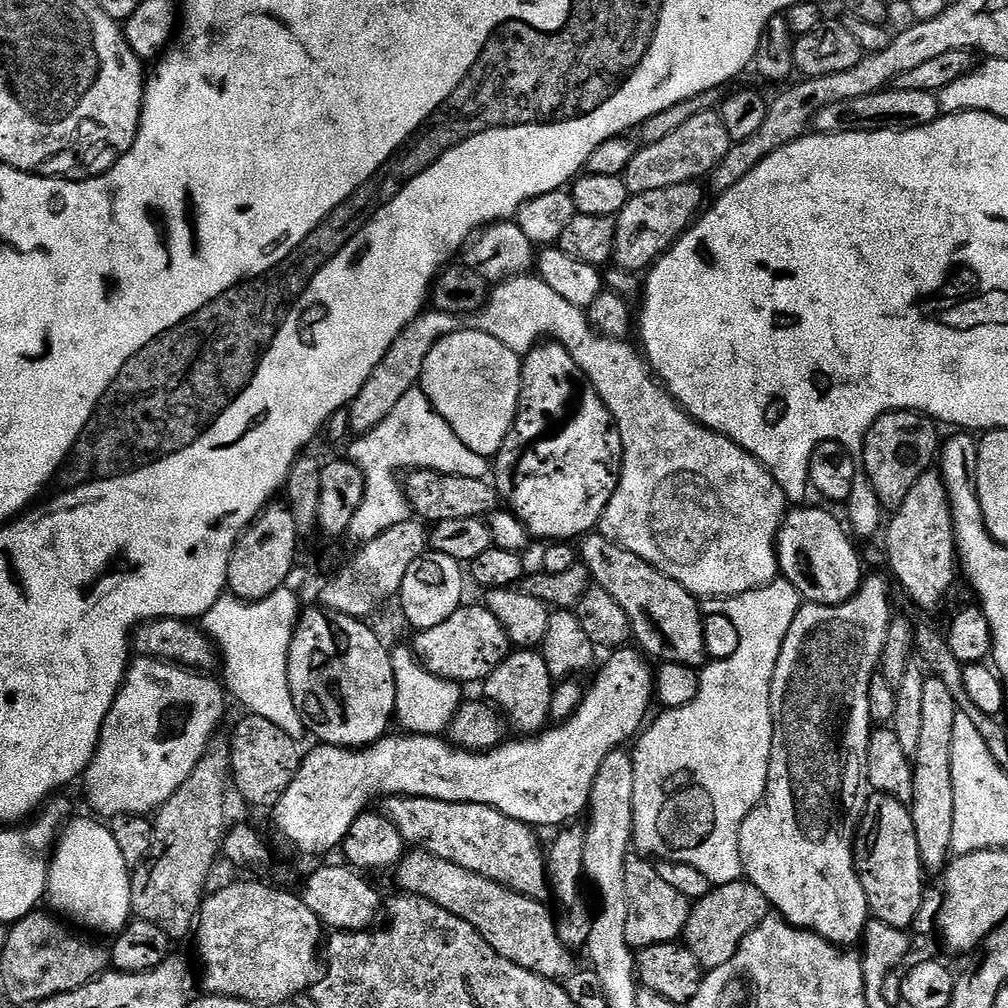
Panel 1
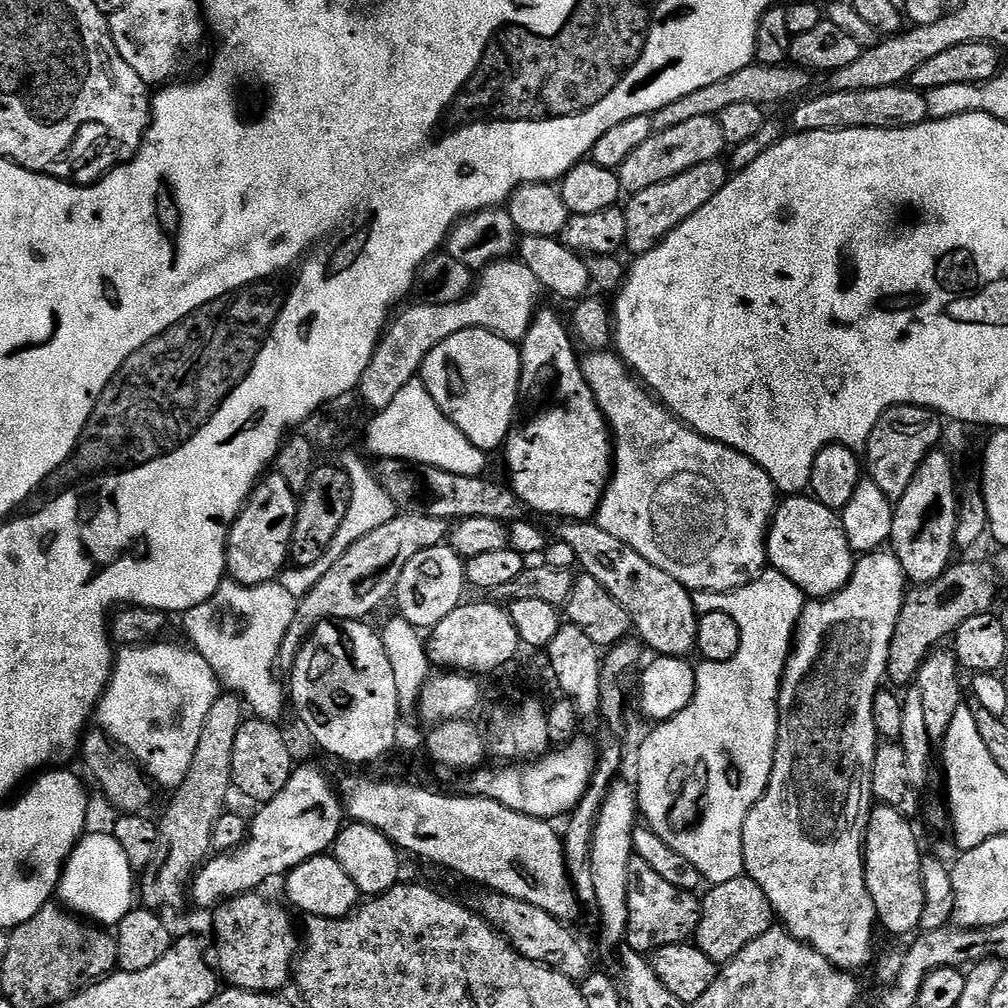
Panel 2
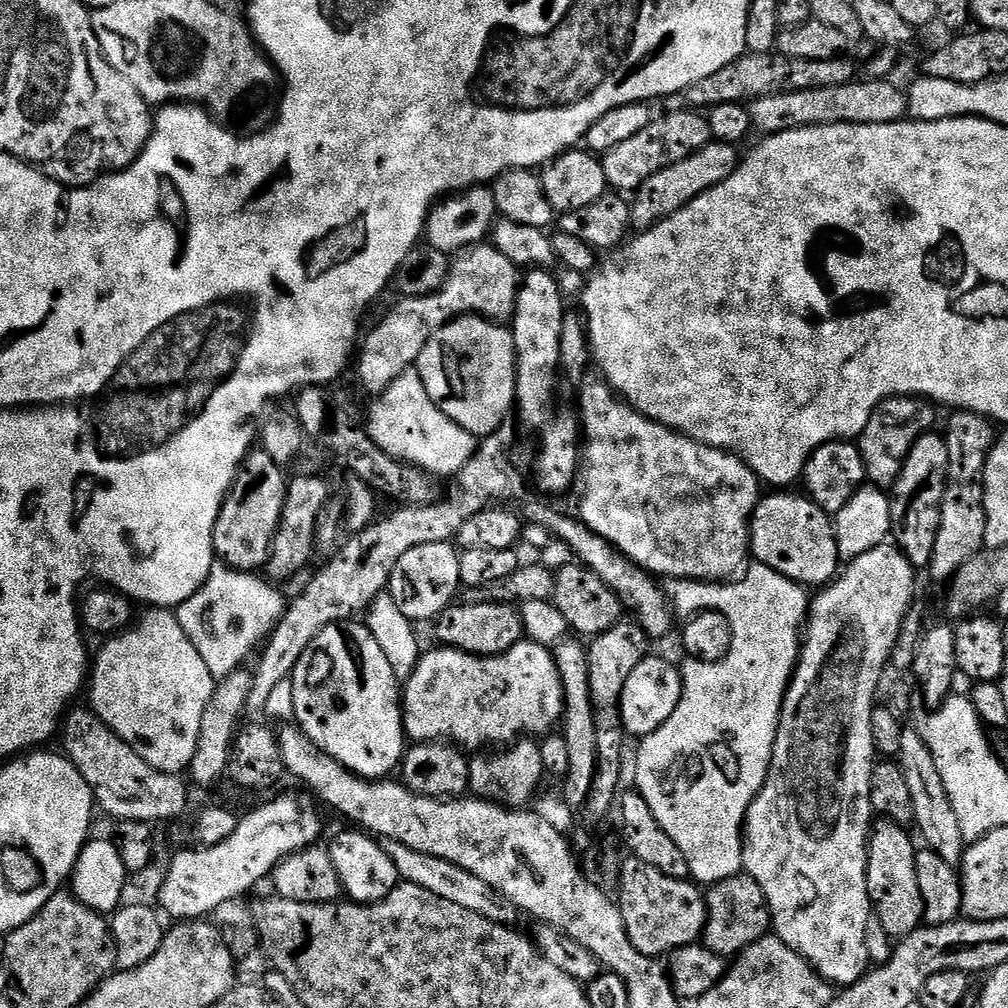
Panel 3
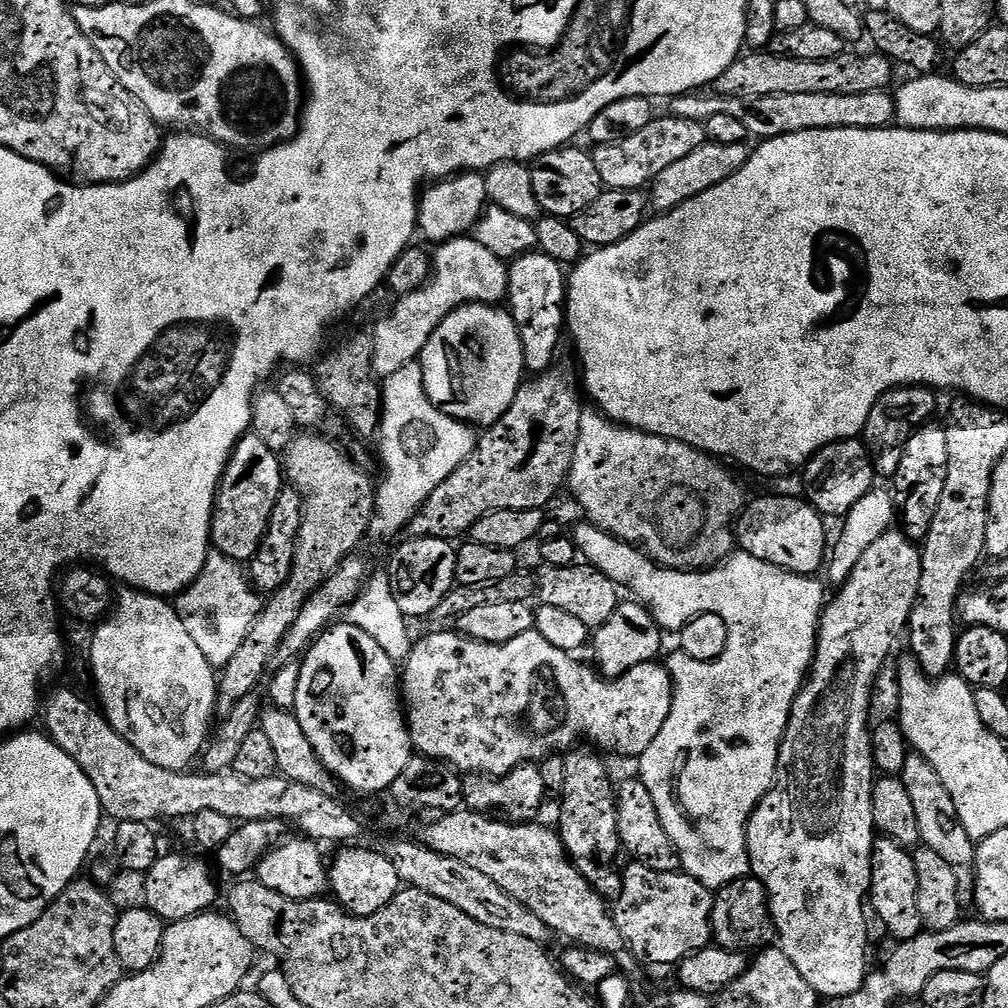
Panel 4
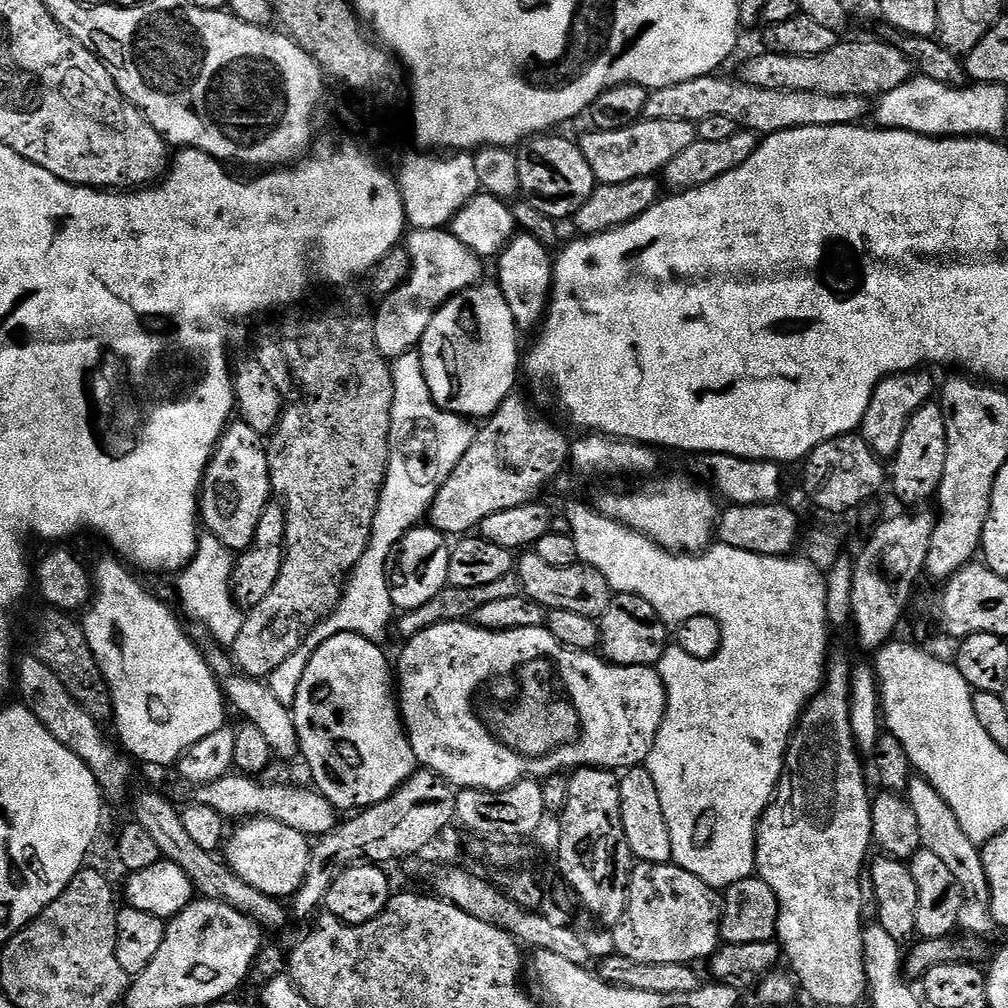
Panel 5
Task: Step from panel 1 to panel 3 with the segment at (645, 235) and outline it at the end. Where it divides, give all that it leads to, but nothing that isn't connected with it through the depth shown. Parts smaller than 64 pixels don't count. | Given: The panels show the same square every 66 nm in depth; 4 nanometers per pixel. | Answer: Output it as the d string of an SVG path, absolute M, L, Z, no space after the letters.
M713 142L694 155L679 160L651 176L631 201L633 227L640 232L649 231L653 226L673 216L678 210L682 210L694 198L706 194L706 190L726 182L726 178L736 173L736 167L742 159L741 153L736 152L739 151L735 144Z

